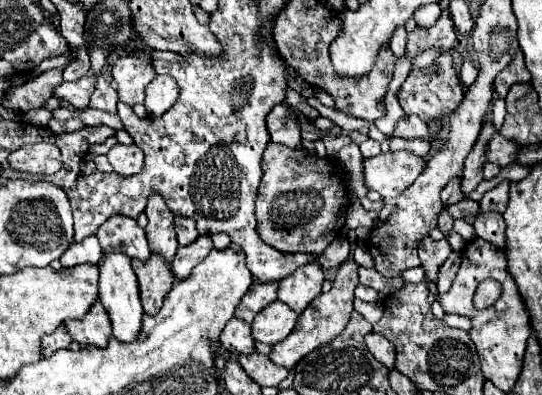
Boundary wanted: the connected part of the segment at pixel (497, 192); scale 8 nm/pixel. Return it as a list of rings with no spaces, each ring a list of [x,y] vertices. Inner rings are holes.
[[[503,181],[501,185],[497,185],[497,189],[491,189],[489,193],[485,193],[485,197],[481,199],[481,213],[487,213],[487,211],[499,211],[503,213],[505,211],[505,205],[507,205],[507,193],[509,193],[509,181]]]

